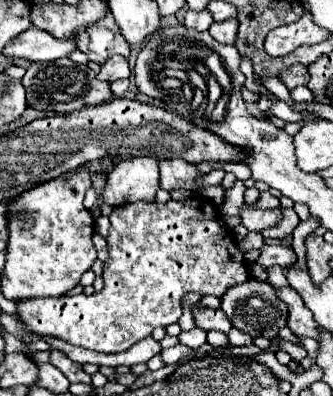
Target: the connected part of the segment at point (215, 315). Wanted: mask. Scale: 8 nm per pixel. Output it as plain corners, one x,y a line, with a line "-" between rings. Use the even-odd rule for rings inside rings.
217,308
217,310
199,310
199,312
195,314
195,324
197,324
199,328
203,328
205,332
209,332
209,330
219,330
219,332
223,332
223,334
229,334
229,330
233,328
233,326
229,324
229,318
225,316
225,312
221,312
221,308

